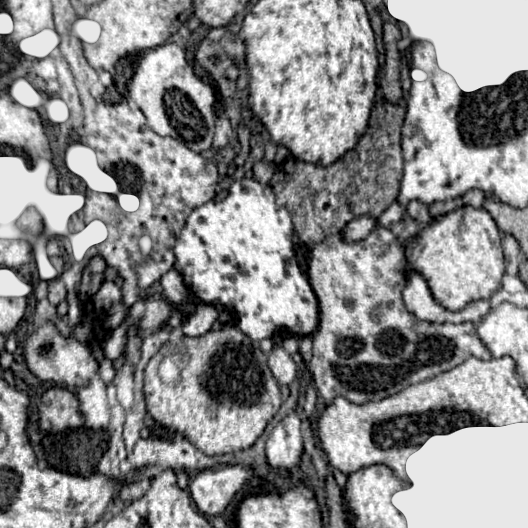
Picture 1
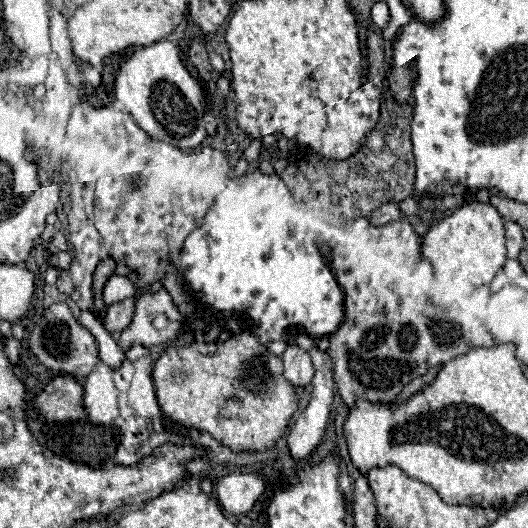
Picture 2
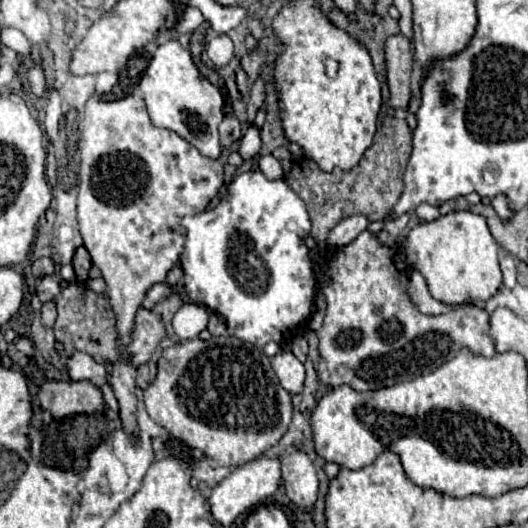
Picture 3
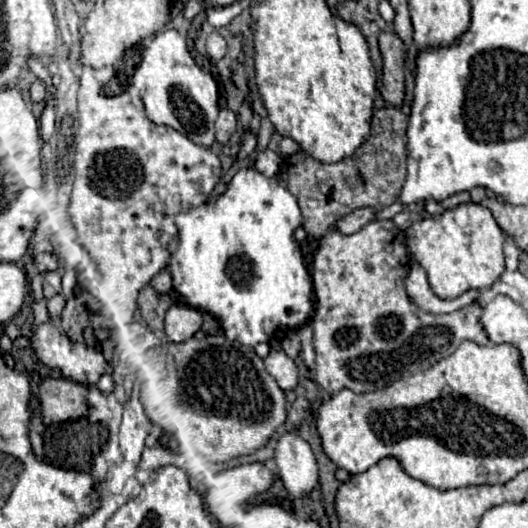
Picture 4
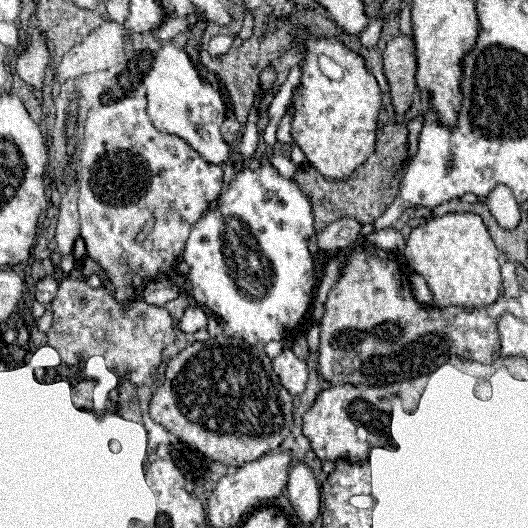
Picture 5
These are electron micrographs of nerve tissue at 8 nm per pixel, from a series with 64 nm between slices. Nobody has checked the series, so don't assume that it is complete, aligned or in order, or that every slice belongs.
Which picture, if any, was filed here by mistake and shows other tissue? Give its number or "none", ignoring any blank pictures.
none

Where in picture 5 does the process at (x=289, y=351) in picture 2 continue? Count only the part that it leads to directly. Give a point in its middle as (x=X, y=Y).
(x=294, y=374)

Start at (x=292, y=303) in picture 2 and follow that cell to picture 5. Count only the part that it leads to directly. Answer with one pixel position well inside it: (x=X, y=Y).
(x=259, y=277)

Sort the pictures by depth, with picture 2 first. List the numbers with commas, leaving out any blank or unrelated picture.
2, 1, 4, 3, 5

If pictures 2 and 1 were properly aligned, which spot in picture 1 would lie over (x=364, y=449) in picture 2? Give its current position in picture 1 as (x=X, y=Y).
(x=346, y=451)

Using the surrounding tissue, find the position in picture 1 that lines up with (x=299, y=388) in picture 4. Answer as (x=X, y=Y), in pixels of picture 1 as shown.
(x=298, y=387)

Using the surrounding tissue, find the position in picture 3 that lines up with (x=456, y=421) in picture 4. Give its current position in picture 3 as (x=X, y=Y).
(x=454, y=430)

